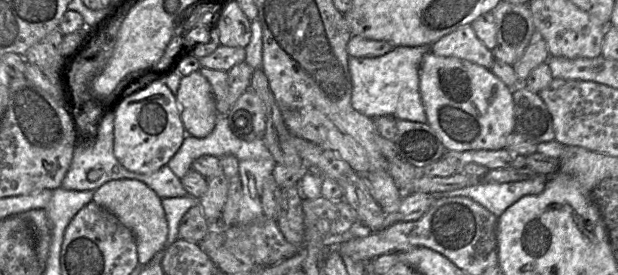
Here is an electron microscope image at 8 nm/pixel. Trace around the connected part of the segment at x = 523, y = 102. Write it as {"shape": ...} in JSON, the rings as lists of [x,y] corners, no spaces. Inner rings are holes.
{"shape":[[[522,83],[513,92],[515,131],[527,135],[537,144],[555,140],[552,115],[539,94],[528,90]]]}

